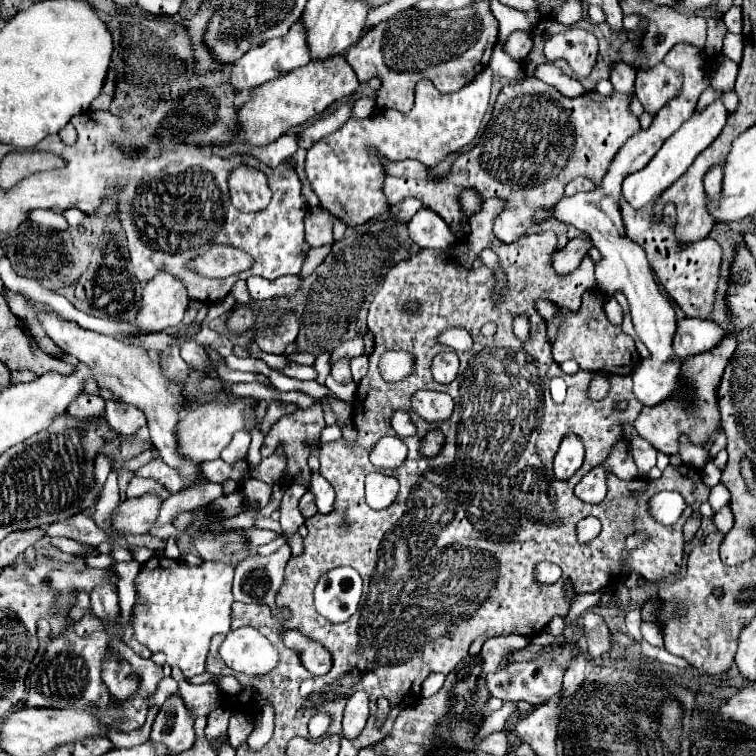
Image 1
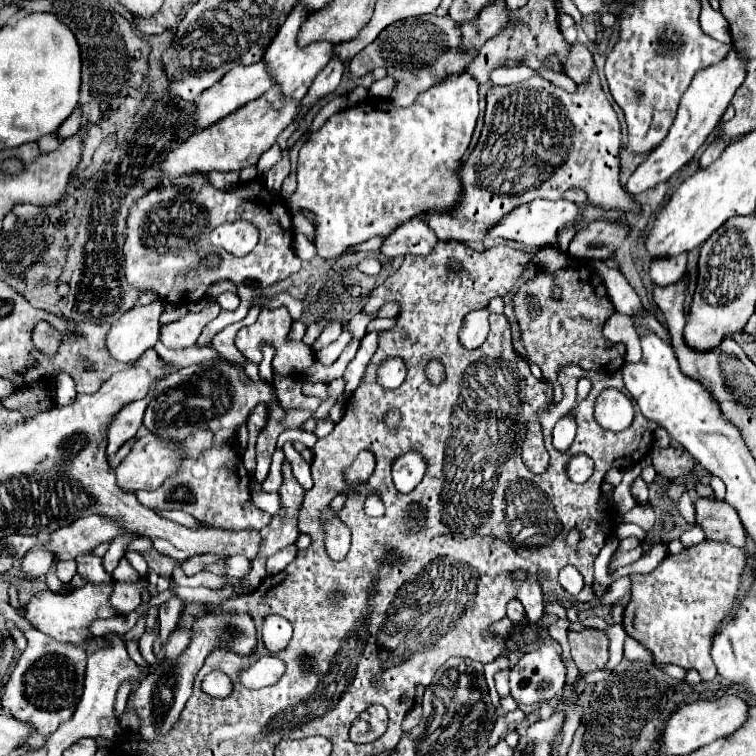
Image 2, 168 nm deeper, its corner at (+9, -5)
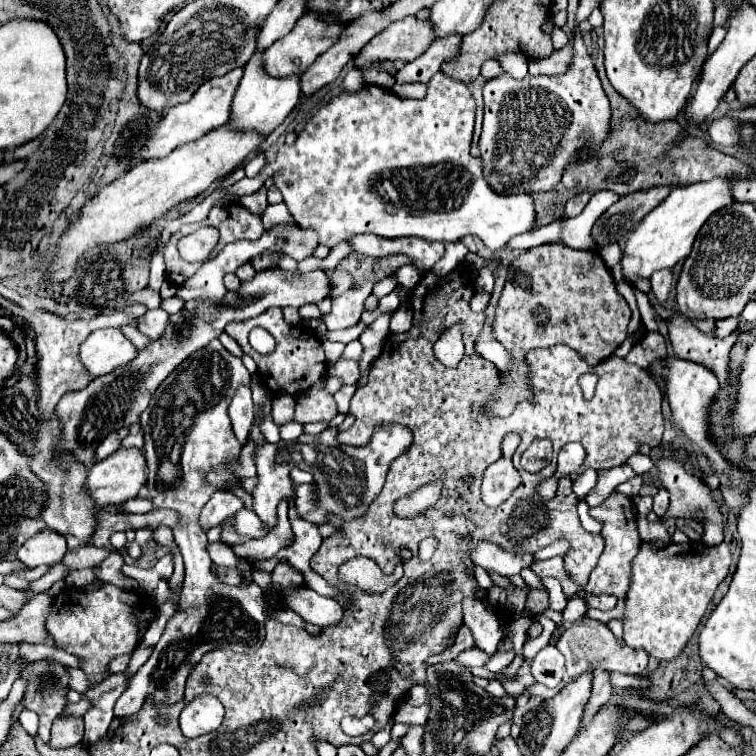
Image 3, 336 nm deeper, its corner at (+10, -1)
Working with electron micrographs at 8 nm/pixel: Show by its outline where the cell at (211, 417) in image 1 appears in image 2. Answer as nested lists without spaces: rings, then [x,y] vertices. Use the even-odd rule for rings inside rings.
[[[205,428],[197,430],[183,442],[161,442],[161,438],[157,438],[155,434],[145,434],[143,438],[137,440],[137,444],[129,452],[129,456],[115,470],[117,484],[123,490],[131,490],[131,492],[157,490],[157,486],[161,486],[161,482],[165,482],[165,478],[173,476],[181,468],[181,462],[185,458],[199,458],[201,452],[209,450],[209,446],[213,446],[213,432],[205,430]]]

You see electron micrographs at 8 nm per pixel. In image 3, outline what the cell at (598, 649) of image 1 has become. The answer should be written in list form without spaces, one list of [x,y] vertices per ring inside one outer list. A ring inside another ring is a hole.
[[[588,618],[572,622],[556,642],[556,648],[566,658],[566,674],[570,680],[586,670],[604,668],[604,670],[624,672],[624,674],[642,674],[648,666],[648,654],[644,654],[644,650],[636,650],[636,648],[628,648],[626,644],[620,644],[606,624]]]

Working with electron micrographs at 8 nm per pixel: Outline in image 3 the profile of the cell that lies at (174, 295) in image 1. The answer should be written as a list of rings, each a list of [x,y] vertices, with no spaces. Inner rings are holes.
[[[118,328],[94,330],[86,342],[80,344],[80,362],[98,378],[102,374],[112,372],[116,366],[128,364],[136,356],[136,348],[128,338],[122,336]]]

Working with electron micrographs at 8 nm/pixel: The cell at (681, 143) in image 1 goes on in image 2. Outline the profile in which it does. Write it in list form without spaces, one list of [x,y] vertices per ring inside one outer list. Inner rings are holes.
[[[731,48],[729,56],[723,62],[707,66],[695,74],[691,86],[687,88],[687,92],[681,98],[681,104],[679,104],[679,110],[677,110],[677,116],[675,116],[675,122],[673,122],[669,134],[647,156],[647,160],[643,164],[639,164],[637,170],[629,176],[627,192],[631,196],[641,194],[641,192],[669,180],[677,170],[681,170],[695,156],[695,152],[705,144],[709,134],[717,128],[723,112],[727,110],[727,106],[729,106],[735,90],[741,86],[743,78],[745,78],[745,56],[739,54],[735,48]]]

